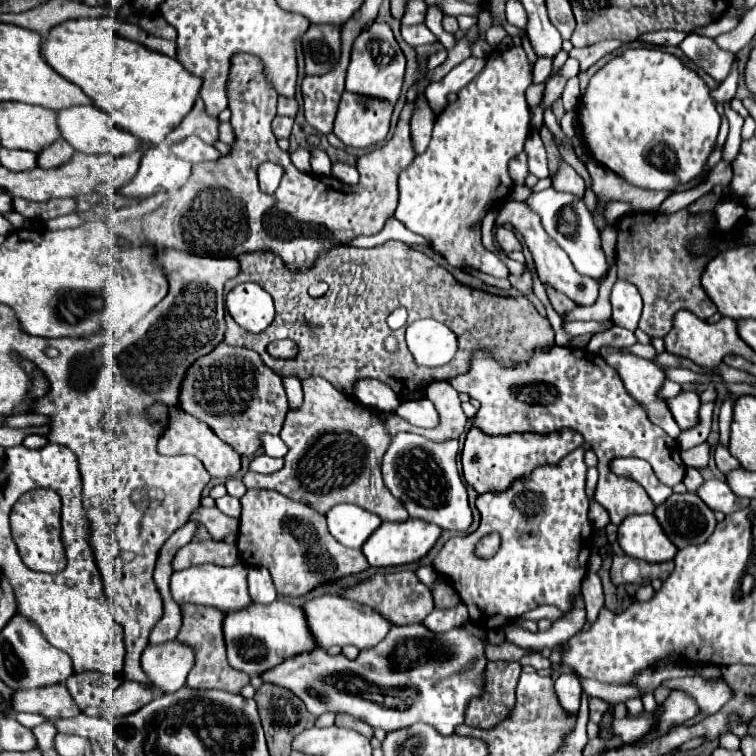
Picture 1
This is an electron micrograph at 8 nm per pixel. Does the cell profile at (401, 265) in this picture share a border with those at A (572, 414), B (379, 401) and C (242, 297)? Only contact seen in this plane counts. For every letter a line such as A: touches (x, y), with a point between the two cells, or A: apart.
A: touches (499, 361)
B: touches (354, 386)
C: touches (274, 309)

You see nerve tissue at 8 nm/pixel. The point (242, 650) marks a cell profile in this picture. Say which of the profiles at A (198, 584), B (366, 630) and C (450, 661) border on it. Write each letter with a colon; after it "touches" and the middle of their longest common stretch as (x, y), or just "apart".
A: touches (239, 609)
B: touches (309, 628)
C: touches (290, 658)

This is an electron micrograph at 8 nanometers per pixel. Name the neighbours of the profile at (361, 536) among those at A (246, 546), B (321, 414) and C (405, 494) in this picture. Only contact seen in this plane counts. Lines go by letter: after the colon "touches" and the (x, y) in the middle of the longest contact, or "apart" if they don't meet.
A: touches (336, 538)
B: touches (359, 506)
C: apart

